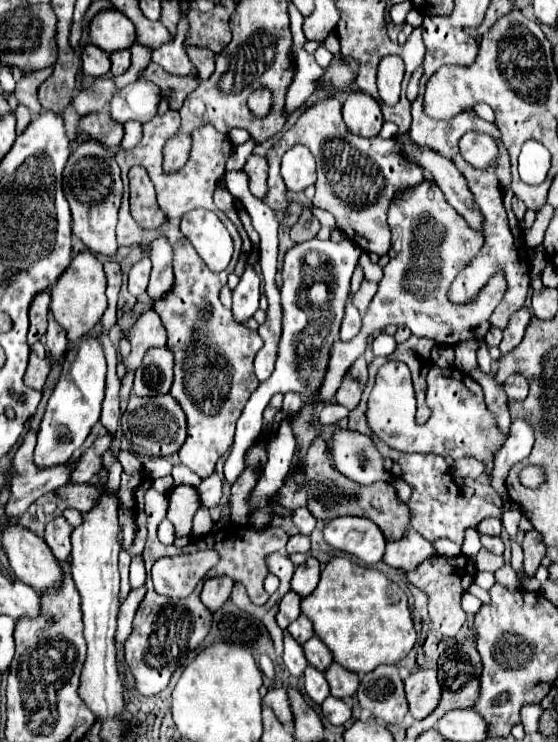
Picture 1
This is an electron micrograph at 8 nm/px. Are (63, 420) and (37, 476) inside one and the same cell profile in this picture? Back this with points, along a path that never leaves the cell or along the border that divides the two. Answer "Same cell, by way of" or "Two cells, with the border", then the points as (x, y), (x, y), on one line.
Two cells, with the border (36, 430), (34, 462), (37, 465), (43, 466), (58, 465), (65, 464), (72, 457), (72, 454), (82, 447), (92, 428), (99, 422)

